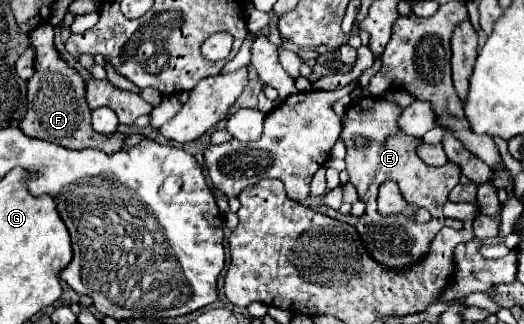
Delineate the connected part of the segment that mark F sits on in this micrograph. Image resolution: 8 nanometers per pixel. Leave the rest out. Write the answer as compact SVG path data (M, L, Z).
M43 23L43 27L35 27L31 31L31 47L35 49L35 73L27 81L27 113L19 121L19 127L25 135L51 141L63 145L67 149L85 149L93 147L105 153L115 153L121 149L125 135L113 133L111 137L99 135L91 127L91 111L85 101L85 81L83 77L71 69L57 53L53 45L55 27Z

